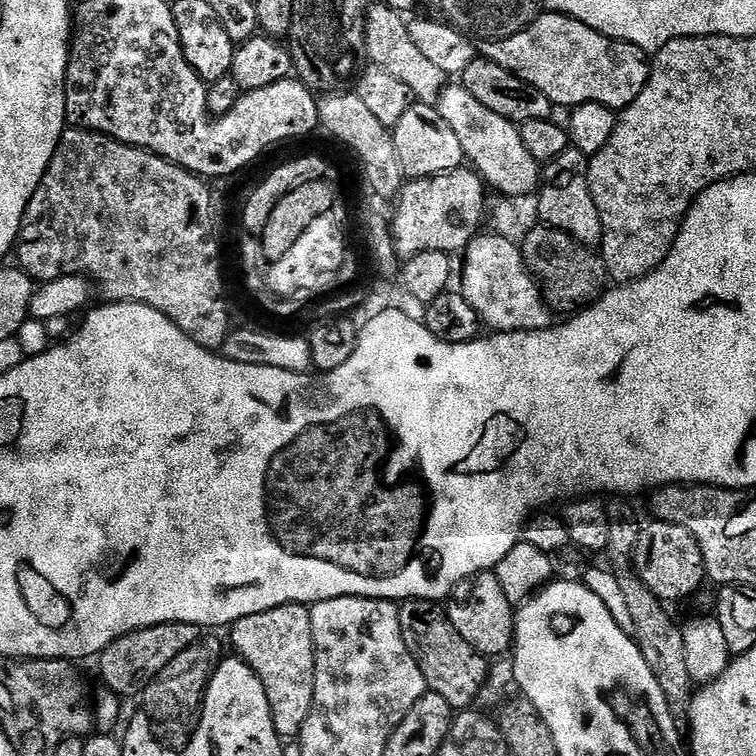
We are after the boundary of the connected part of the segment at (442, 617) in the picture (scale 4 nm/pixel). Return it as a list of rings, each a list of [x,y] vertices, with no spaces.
[[[406,600],[399,605],[402,638],[426,678],[429,692],[442,694],[453,710],[468,710],[488,680],[489,661],[451,624],[447,611],[431,600]]]

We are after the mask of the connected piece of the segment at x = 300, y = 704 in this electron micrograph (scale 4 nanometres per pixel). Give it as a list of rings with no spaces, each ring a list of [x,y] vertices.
[[[287,604],[274,610],[266,610],[262,614],[250,614],[237,624],[231,625],[232,644],[235,655],[252,667],[254,674],[266,686],[266,698],[270,702],[270,710],[274,718],[276,732],[281,738],[299,737],[302,726],[312,709],[312,699],[316,689],[316,647],[310,622],[310,611],[303,604]]]

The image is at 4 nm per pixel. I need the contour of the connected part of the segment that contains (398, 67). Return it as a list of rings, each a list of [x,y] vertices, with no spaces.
[[[381,2],[373,3],[364,22],[364,48],[368,52],[367,59],[389,74],[394,74],[394,78],[403,82],[419,103],[439,105],[450,77],[439,66],[434,66],[430,58],[422,55],[421,48],[410,39],[408,20],[401,13]]]

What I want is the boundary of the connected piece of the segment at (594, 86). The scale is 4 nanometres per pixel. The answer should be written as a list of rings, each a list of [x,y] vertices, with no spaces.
[[[551,10],[541,12],[540,17],[533,24],[526,26],[510,38],[479,41],[478,52],[483,59],[502,66],[502,70],[510,70],[510,74],[514,74],[518,78],[530,82],[538,90],[542,90],[542,94],[546,94],[546,98],[550,98],[553,105],[556,106],[560,106],[560,104],[575,106],[586,102],[598,102],[613,110],[623,110],[626,106],[630,106],[630,102],[634,102],[634,98],[638,98],[638,94],[642,94],[648,81],[650,67],[649,53],[644,52],[638,46],[604,36],[598,30],[594,30],[574,18]]]

